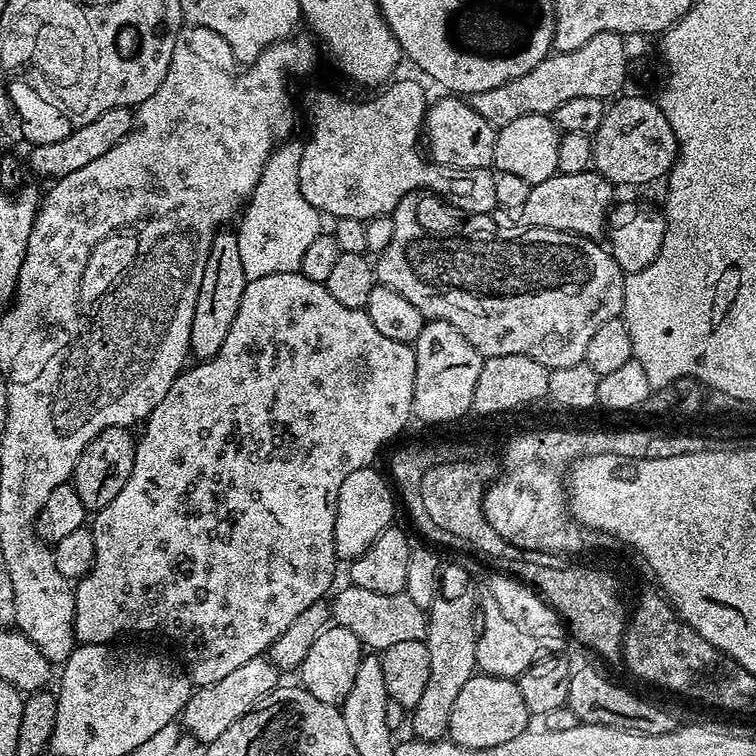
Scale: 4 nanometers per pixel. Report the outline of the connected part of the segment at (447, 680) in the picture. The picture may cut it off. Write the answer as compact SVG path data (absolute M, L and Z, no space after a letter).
M452 564L440 573L440 589L433 600L431 608L427 609L428 635L426 643L430 650L430 682L426 682L426 690L422 690L422 698L418 698L416 707L410 712L411 735L418 740L443 741L454 720L454 702L466 686L471 676L477 675L476 667L476 634L475 618L478 615L476 600L476 580L460 564Z

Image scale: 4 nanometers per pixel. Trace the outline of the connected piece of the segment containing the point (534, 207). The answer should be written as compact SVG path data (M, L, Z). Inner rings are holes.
M595 170L582 174L557 174L546 178L546 182L531 185L527 191L516 212L521 229L549 228L596 238L600 231L605 231L606 213L614 204L613 184Z

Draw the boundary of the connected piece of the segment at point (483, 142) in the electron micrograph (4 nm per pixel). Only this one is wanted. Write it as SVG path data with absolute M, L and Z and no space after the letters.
M444 94L441 100L433 99L428 105L428 115L424 118L423 135L428 136L428 152L433 164L445 164L451 168L487 168L493 167L494 146L496 145L497 129L492 127L478 110L474 110L467 99L456 94Z

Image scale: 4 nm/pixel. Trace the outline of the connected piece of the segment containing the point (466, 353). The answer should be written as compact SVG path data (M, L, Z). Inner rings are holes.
M428 320L422 326L415 345L416 369L414 370L414 398L412 415L424 424L448 424L459 416L472 412L474 386L478 386L478 374L482 374L485 357L450 322Z

